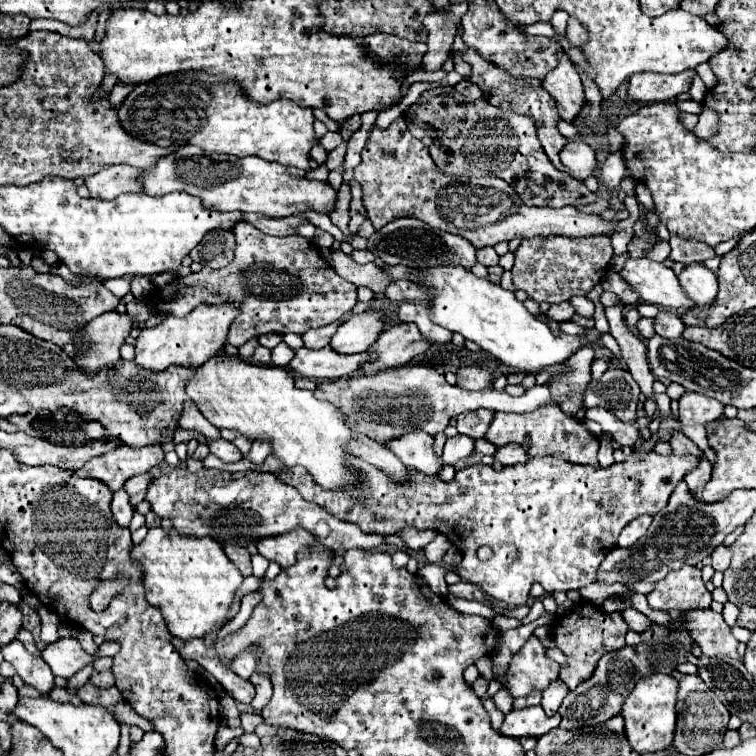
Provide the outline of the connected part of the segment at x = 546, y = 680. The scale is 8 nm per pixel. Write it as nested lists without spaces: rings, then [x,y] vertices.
[[[534,634],[512,656],[502,686],[514,696],[528,696],[532,690],[544,690],[560,674],[560,664],[550,660],[548,650]]]

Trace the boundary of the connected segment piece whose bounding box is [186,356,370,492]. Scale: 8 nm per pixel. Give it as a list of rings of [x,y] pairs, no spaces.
[[[214,356],[212,360],[204,362],[204,366],[196,368],[196,372],[196,378],[186,384],[186,394],[204,414],[204,418],[210,420],[216,428],[236,430],[240,434],[246,434],[252,442],[264,436],[272,446],[272,456],[276,456],[284,466],[304,466],[312,474],[314,482],[324,490],[370,490],[364,472],[348,464],[348,458],[352,456],[348,446],[354,438],[354,426],[348,424],[338,408],[332,408],[332,404],[316,400],[314,394],[308,390],[298,390],[290,372],[286,372],[284,368],[252,364],[228,356]]]

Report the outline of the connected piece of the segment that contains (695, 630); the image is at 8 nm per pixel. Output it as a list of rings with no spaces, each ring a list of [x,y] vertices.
[[[696,610],[688,612],[686,616],[686,630],[692,630],[692,638],[702,648],[702,654],[706,656],[730,656],[738,658],[736,646],[738,640],[734,638],[730,626],[724,622],[722,614],[714,610]]]

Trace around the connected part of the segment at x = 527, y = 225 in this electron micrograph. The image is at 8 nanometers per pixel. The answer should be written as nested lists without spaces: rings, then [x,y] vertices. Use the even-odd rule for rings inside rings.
[[[404,118],[394,120],[382,130],[372,126],[368,142],[362,150],[362,162],[354,170],[354,180],[362,186],[362,204],[376,230],[408,214],[430,224],[432,228],[464,236],[474,248],[494,246],[502,240],[508,242],[514,236],[612,236],[620,224],[620,220],[604,220],[600,214],[584,214],[574,206],[526,206],[504,180],[492,174],[482,178],[444,174],[432,162],[422,140],[412,136]]]

